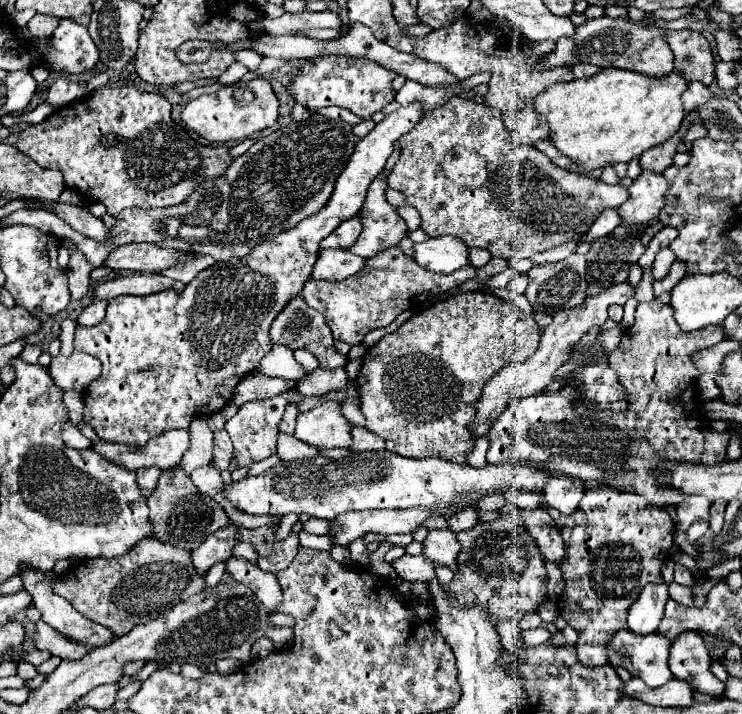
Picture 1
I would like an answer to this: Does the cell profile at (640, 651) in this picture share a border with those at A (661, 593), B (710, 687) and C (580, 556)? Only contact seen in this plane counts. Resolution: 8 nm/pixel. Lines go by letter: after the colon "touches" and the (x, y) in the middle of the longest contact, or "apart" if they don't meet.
A: touches (637, 634)
B: touches (668, 662)
C: touches (609, 642)

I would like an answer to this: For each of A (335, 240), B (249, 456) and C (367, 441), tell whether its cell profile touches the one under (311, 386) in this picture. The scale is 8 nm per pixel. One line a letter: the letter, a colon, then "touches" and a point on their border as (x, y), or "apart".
A: apart
B: touches (321, 394)
C: apart

